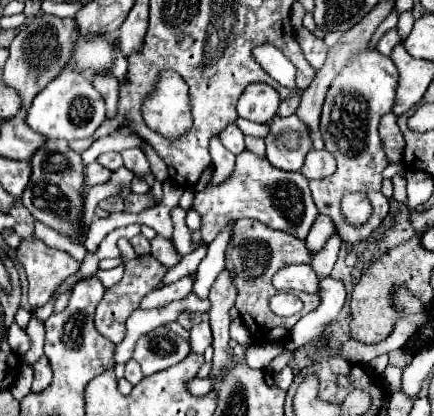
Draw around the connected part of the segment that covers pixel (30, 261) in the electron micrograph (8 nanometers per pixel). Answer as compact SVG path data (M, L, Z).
M25 240L17 250L17 260L27 274L27 298L31 308L45 306L65 278L79 272L81 264L63 252L45 246L41 240Z

